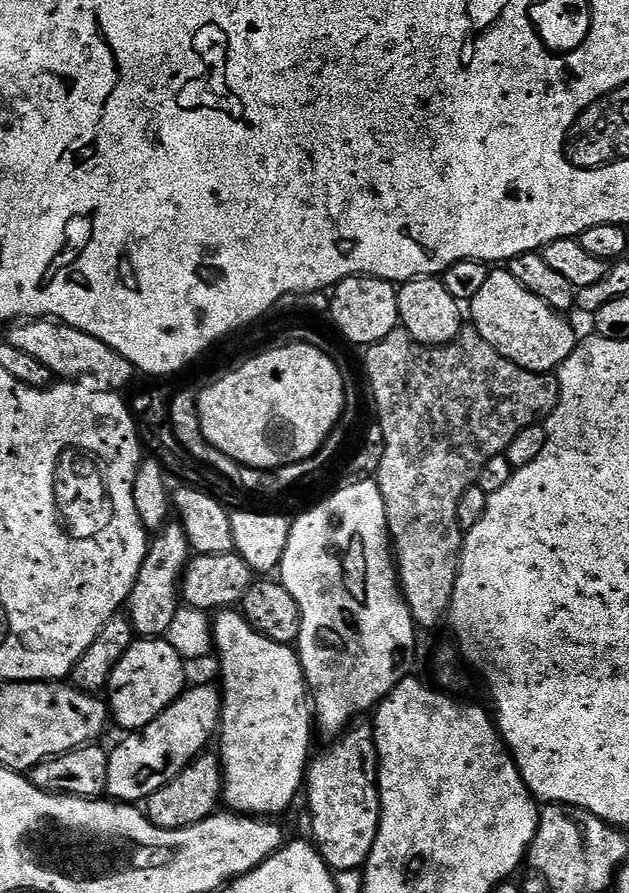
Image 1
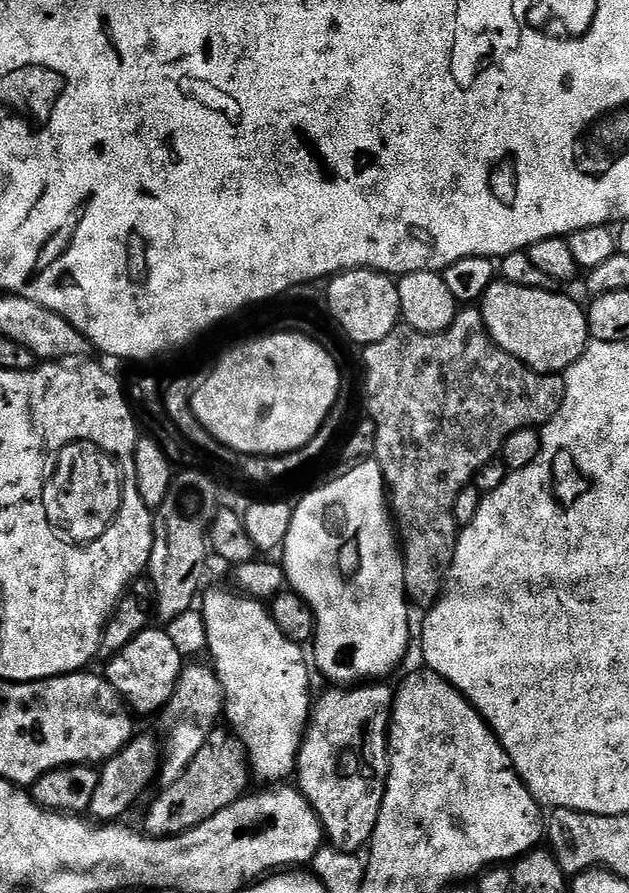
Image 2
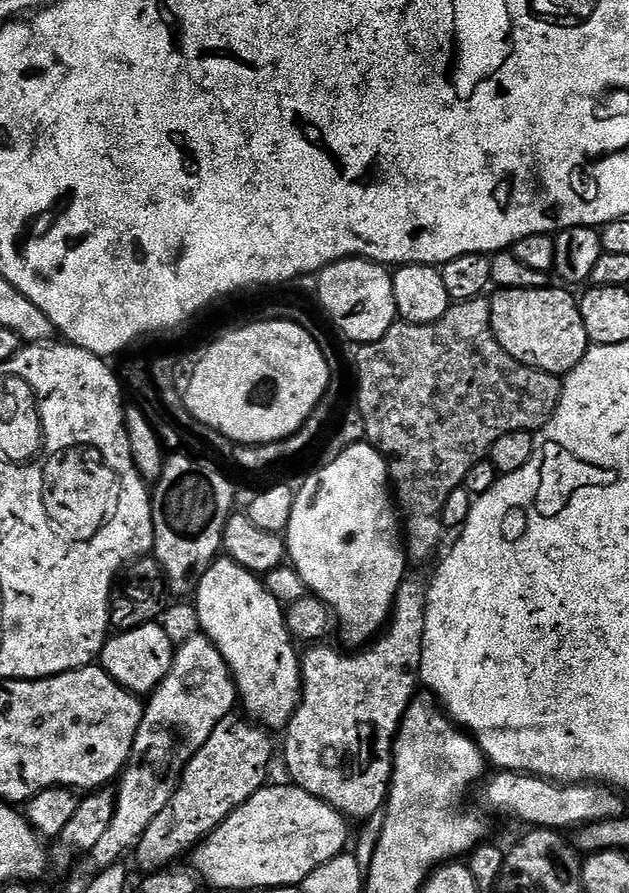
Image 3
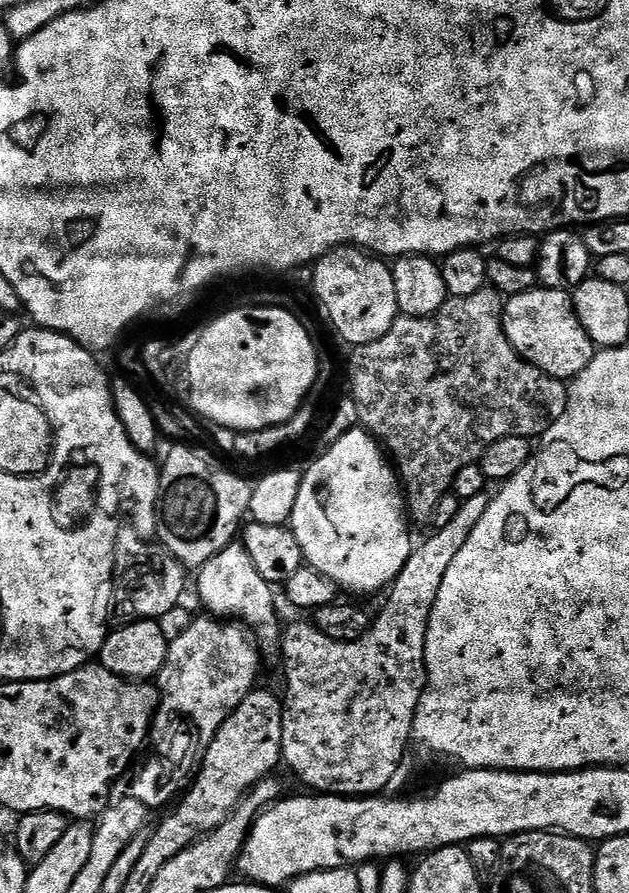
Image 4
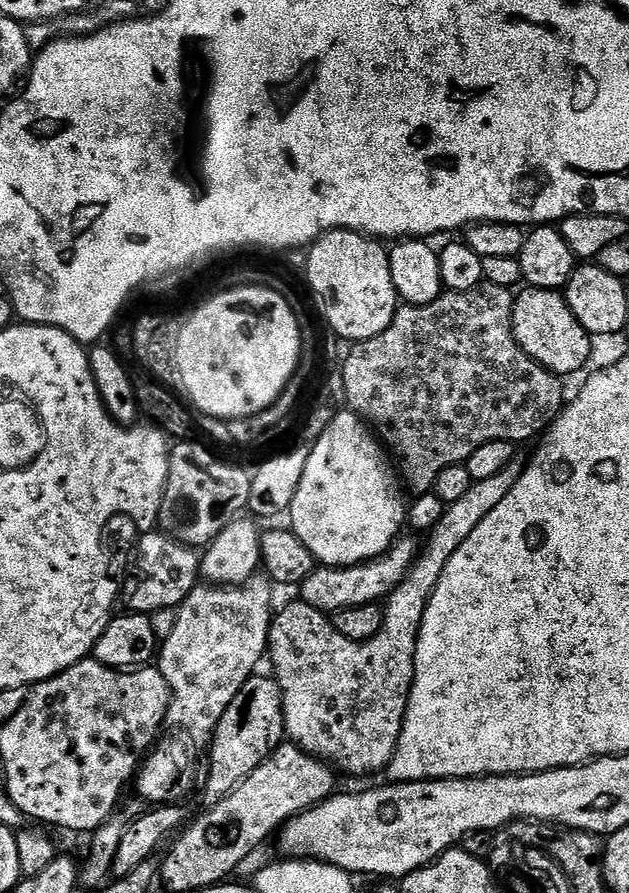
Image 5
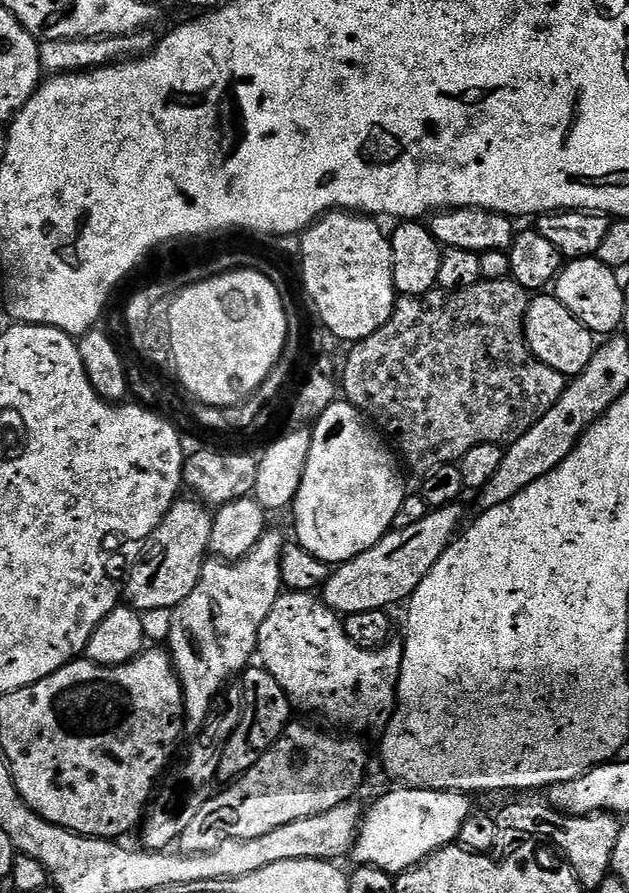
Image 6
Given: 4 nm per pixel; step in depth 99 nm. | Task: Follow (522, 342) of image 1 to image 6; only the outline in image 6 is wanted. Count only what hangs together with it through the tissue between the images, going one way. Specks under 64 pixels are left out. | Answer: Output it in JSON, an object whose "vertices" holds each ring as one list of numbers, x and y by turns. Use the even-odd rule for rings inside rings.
{"vertices":[[536,294,529,299,524,333,530,350,550,370,558,370,565,378,577,376,586,366,590,366,590,358,598,347,597,337,585,328,566,306,554,294]]}

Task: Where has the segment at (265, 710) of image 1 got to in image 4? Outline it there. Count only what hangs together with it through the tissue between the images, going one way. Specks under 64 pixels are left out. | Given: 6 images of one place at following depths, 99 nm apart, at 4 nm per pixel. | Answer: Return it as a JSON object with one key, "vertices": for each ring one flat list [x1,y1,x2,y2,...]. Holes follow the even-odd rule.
{"vertices":[[233,542,225,546,210,562,206,562,195,573,196,592,207,611,216,618,227,618,232,622,242,622,250,630,255,643,261,649,275,653,282,639,282,623,276,617,276,596,273,585,258,574,250,554,246,554,243,543]]}

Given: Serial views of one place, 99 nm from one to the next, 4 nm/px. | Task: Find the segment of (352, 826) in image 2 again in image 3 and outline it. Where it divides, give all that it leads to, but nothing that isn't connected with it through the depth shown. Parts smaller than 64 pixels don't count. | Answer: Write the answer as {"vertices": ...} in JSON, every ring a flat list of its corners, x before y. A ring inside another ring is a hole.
{"vertices":[[405,578,398,586,396,601,392,603,392,611,386,627,367,646,349,651,352,652,349,656,344,652,339,652,336,648,324,648,328,646,312,646,305,651,308,653,303,653,300,662,300,701,290,718,288,727,282,732,282,736,284,736,284,764,288,767,289,774,292,775,289,776,291,783,295,784,297,788,314,794,314,798,326,802,334,810,341,812,349,821,364,820,367,816,374,815,376,811,379,813,385,807,388,799,388,787,392,784,392,750,396,733,400,731,400,723,404,720,406,710,412,705,413,699,417,695,416,688,418,689,420,663,422,662,422,642,426,634,427,601,428,584,425,581]]}

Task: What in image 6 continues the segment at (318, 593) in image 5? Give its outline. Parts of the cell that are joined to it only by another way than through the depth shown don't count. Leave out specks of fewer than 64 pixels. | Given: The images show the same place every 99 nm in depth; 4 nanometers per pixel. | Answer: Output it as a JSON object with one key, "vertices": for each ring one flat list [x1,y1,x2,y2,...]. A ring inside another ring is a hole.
{"vertices":[[457,502,429,510,422,522,414,522,414,526,405,528,393,528,378,543,370,546,370,550,333,567,322,589,324,604,339,612,341,617,362,614,362,610,388,610,391,604,403,605,414,590,418,590,422,578,434,570,438,558,442,558,444,551,457,539,465,523,462,505]]}

